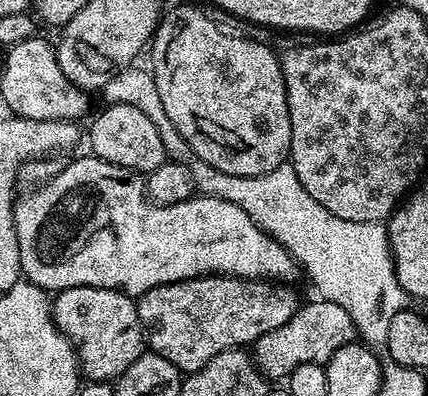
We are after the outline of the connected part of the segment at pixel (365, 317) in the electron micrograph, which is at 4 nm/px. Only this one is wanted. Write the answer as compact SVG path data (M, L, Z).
M132 65L121 69L113 81L109 81L103 86L101 92L102 102L108 103L128 103L133 105L133 109L141 109L153 125L157 125L157 133L161 133L161 145L165 145L168 160L182 163L191 174L192 181L195 182L195 190L199 195L217 197L221 201L233 201L233 205L241 205L245 213L249 213L251 220L257 224L265 234L273 236L280 245L287 250L288 254L294 257L295 262L311 278L313 286L319 290L318 294L322 298L333 301L333 305L341 305L345 313L353 321L358 338L366 346L372 349L379 349L387 342L389 333L389 321L397 317L409 303L409 296L404 291L403 286L397 281L395 272L395 261L391 257L391 242L387 236L386 222L374 223L373 221L345 221L329 209L322 207L297 181L297 173L291 168L290 162L282 163L277 169L273 169L264 175L234 175L225 173L221 169L213 169L205 161L198 159L191 148L184 143L177 133L173 121L169 121L169 113L165 113L165 105L161 105L161 93L157 93L157 81L154 74L146 66Z

